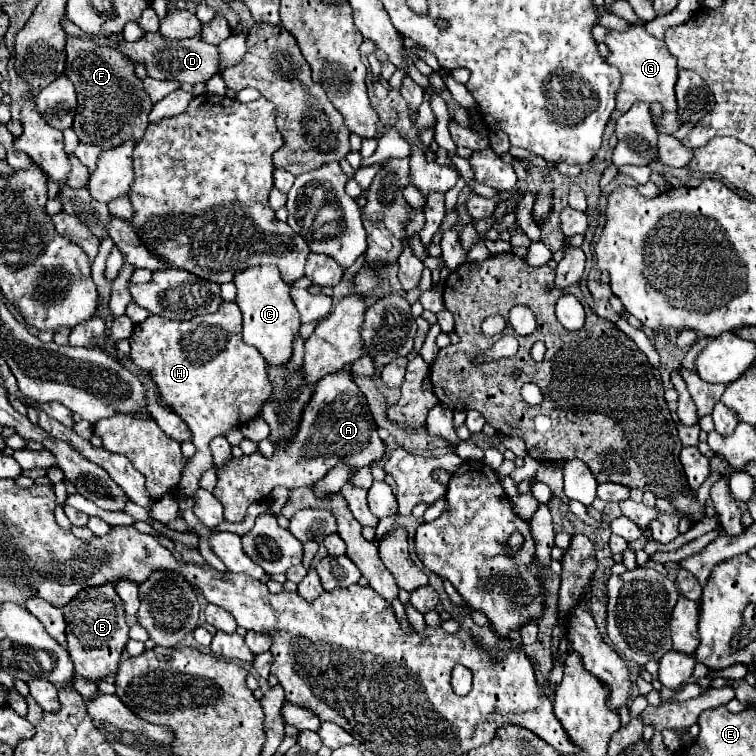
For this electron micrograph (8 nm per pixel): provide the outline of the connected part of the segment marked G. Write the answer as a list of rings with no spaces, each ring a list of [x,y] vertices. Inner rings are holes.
[[[632,24],[632,28],[628,28],[626,32],[610,32],[604,42],[610,48],[608,62],[616,66],[622,74],[622,86],[618,90],[616,110],[624,114],[636,102],[646,102],[646,104],[658,102],[662,104],[664,114],[656,116],[654,124],[660,134],[674,134],[682,126],[680,116],[676,116],[676,94],[674,94],[674,86],[678,80],[678,66],[676,58],[666,50],[664,40],[650,36],[642,24]]]

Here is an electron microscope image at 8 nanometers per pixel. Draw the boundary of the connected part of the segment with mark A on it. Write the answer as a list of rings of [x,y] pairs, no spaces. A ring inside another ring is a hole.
[[[334,372],[324,376],[304,408],[300,430],[294,436],[292,444],[284,450],[274,450],[272,458],[264,458],[260,452],[252,456],[242,456],[242,460],[232,460],[224,468],[216,468],[218,484],[214,496],[224,506],[224,518],[228,522],[240,522],[246,514],[246,508],[252,502],[264,500],[272,488],[284,484],[316,484],[328,474],[338,462],[346,462],[354,468],[362,468],[380,460],[384,454],[384,442],[378,438],[376,424],[368,412],[364,394],[352,380],[350,372]]]

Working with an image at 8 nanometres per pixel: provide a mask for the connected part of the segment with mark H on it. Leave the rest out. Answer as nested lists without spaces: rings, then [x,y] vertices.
[[[224,302],[218,312],[196,316],[188,322],[148,316],[130,336],[132,362],[152,376],[164,402],[188,424],[192,442],[198,448],[184,466],[182,480],[178,484],[184,496],[194,496],[200,488],[198,482],[202,474],[212,468],[210,442],[216,436],[226,436],[232,428],[256,418],[262,402],[270,396],[272,386],[266,374],[266,360],[256,348],[244,344],[240,330],[240,308],[236,302]]]

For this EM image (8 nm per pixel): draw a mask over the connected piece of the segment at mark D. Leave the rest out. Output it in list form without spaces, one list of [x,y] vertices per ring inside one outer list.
[[[146,32],[140,40],[128,42],[124,40],[124,34],[110,34],[108,36],[112,48],[120,50],[126,58],[134,62],[134,66],[144,64],[148,70],[148,76],[156,80],[174,80],[180,84],[206,84],[216,72],[218,72],[218,46],[206,44],[200,36],[188,38],[188,40],[168,40],[160,32],[152,34]]]

